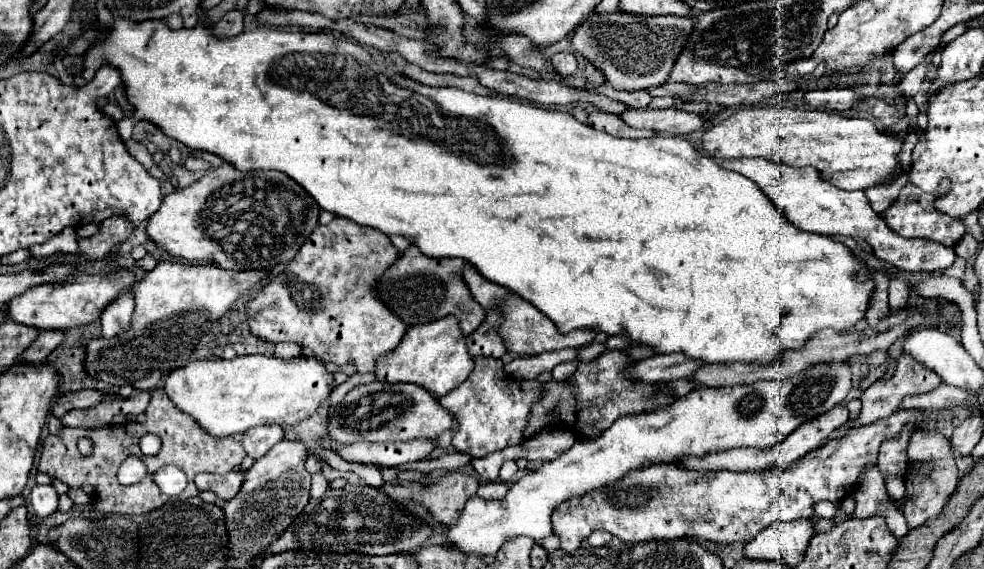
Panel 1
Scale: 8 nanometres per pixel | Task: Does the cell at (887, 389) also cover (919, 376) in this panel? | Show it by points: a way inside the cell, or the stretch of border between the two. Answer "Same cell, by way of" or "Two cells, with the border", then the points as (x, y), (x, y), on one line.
Same cell, by way of (901, 389)

